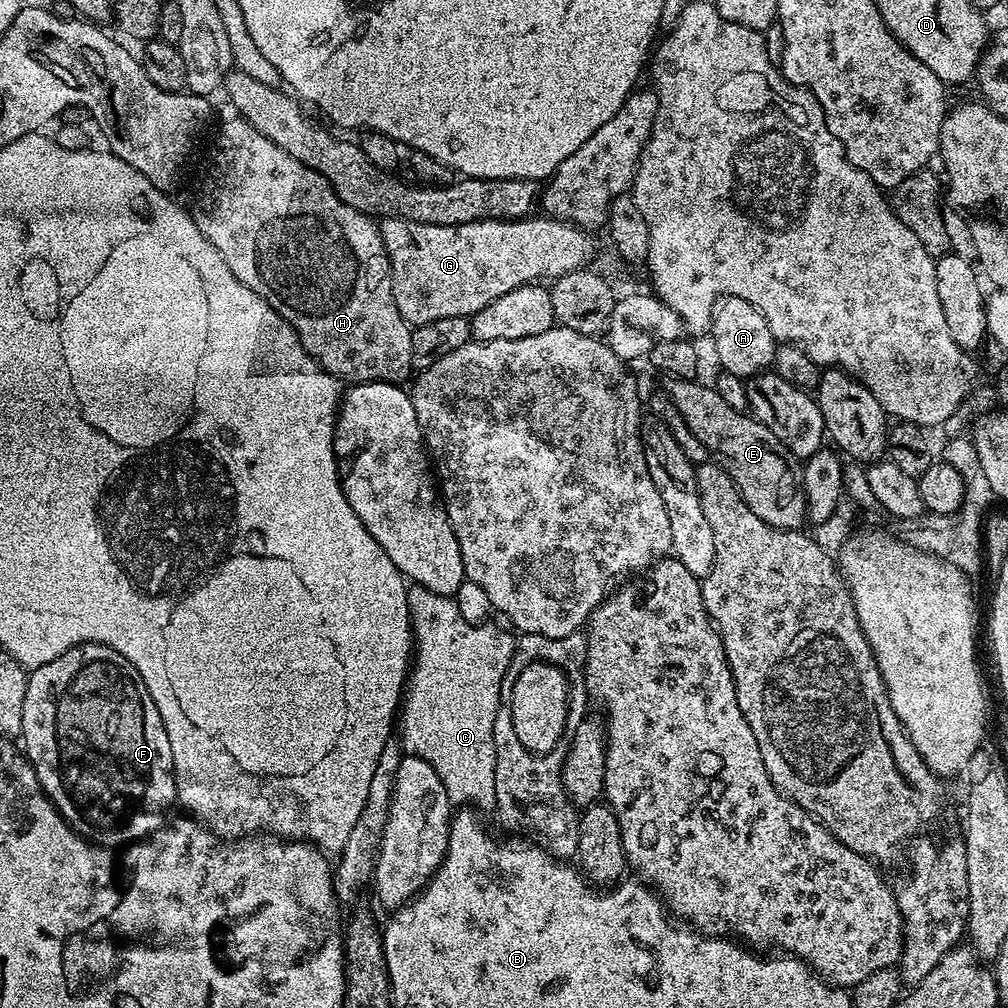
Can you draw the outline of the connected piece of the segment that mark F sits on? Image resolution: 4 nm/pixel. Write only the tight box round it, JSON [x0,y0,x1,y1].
[20,644,176,846]

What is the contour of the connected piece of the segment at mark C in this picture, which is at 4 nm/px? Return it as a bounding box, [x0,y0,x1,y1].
[398,585,517,809]

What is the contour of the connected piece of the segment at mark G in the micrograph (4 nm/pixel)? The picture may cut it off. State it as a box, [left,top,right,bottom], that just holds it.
[378,214,596,326]

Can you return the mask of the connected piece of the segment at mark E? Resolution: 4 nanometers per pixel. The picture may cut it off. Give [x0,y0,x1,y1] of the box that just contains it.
[667,378,807,530]

